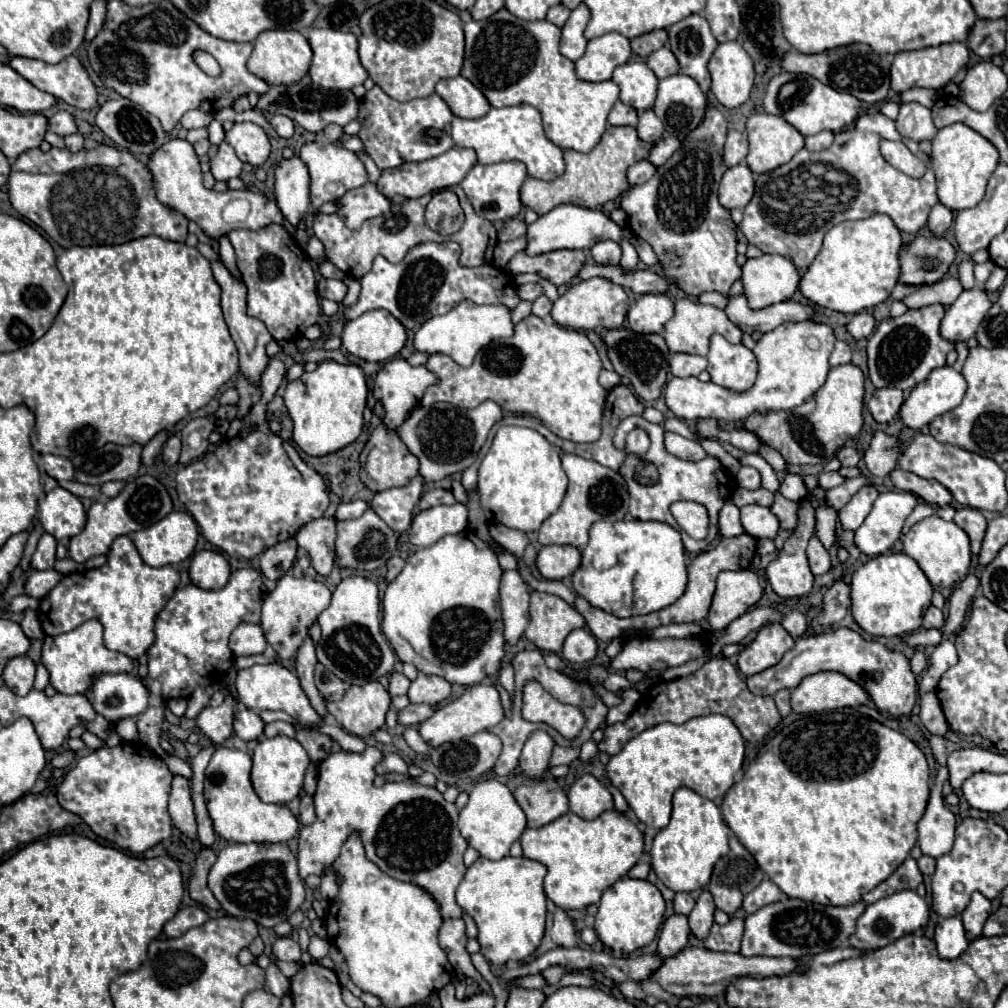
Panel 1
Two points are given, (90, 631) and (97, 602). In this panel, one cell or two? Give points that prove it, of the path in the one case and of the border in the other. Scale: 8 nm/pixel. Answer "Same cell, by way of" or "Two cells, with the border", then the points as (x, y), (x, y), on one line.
Two cells, with the border (52, 638), (72, 631), (72, 629), (79, 627), (86, 621), (97, 619), (103, 625), (104, 645), (112, 651), (124, 653)

